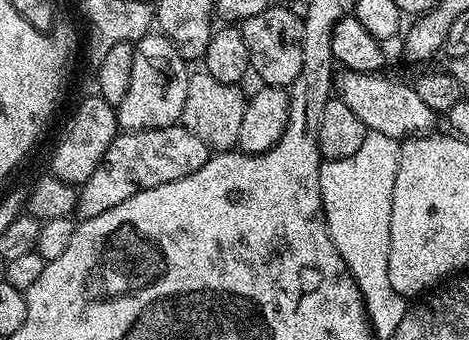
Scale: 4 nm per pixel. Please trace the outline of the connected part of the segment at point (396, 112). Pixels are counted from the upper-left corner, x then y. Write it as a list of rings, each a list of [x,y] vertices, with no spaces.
[[[340,70],[337,75],[337,95],[353,113],[366,125],[368,131],[385,133],[385,137],[393,137],[402,141],[416,135],[426,135],[437,119],[437,112],[421,101],[414,86],[394,83],[386,79],[386,74],[366,75],[356,71]]]

